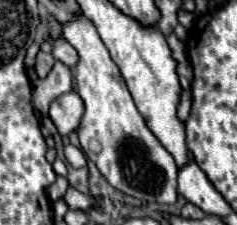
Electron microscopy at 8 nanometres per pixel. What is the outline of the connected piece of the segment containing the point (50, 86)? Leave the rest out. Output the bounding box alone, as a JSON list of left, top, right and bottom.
[32,62,72,118]

